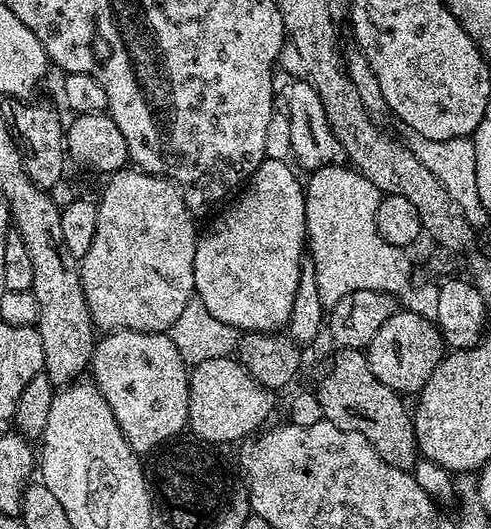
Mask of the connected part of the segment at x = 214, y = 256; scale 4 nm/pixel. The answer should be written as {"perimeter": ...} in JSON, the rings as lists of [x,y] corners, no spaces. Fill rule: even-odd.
{"perimeter":[[[273,155],[266,156],[265,160],[259,163],[257,170],[250,175],[244,188],[240,190],[240,193],[242,192],[241,198],[218,219],[217,226],[206,237],[204,234],[198,240],[195,247],[195,287],[193,288],[195,296],[203,301],[203,305],[207,311],[215,319],[219,319],[220,323],[230,324],[231,327],[246,333],[272,333],[274,331],[284,330],[288,326],[289,316],[291,315],[291,303],[295,303],[295,287],[299,287],[301,259],[307,253],[307,238],[305,236],[305,187],[302,178],[297,178],[298,170],[288,160],[286,161],[280,161],[279,158],[273,157]]]}

